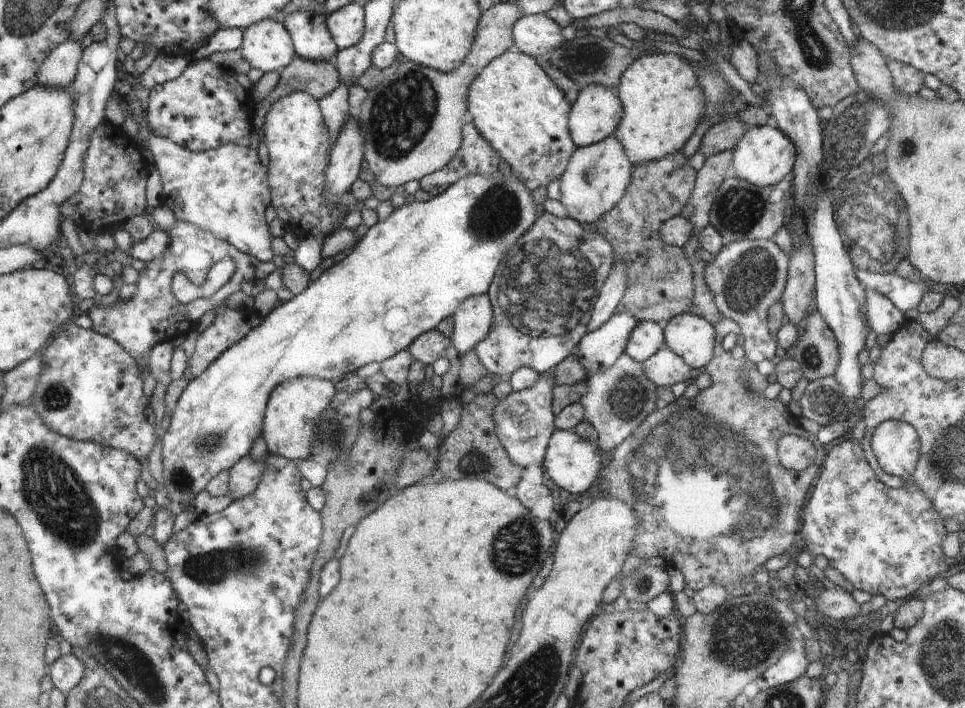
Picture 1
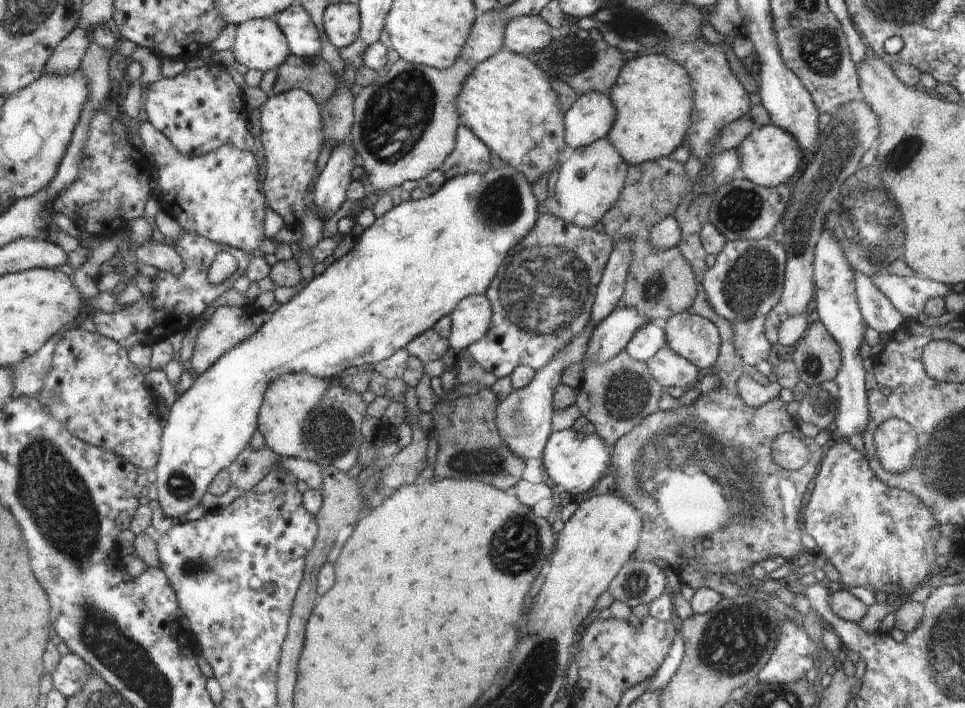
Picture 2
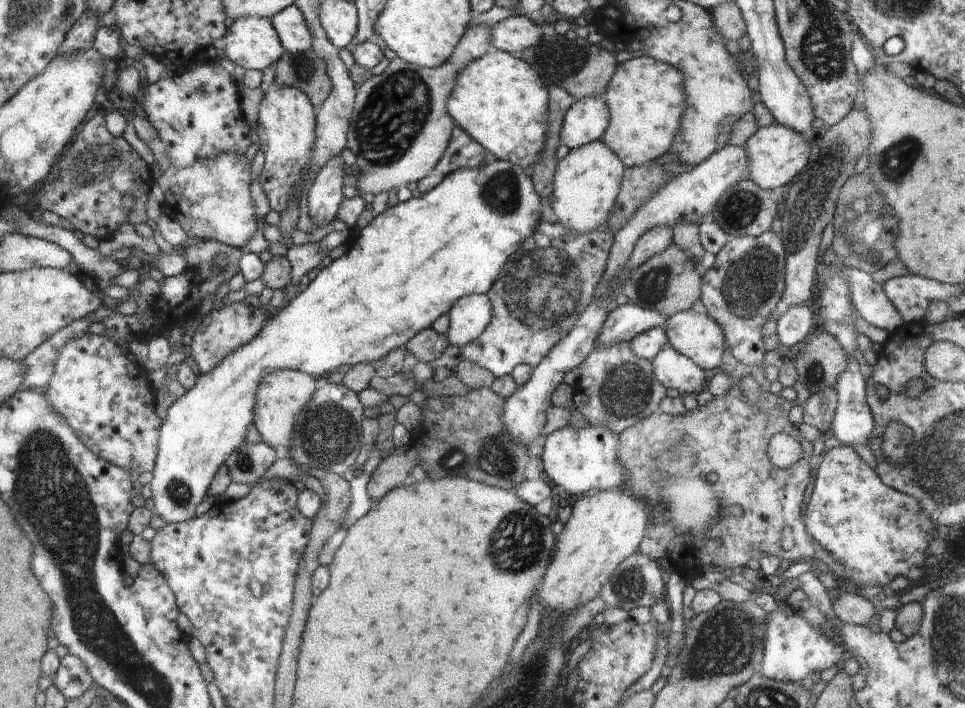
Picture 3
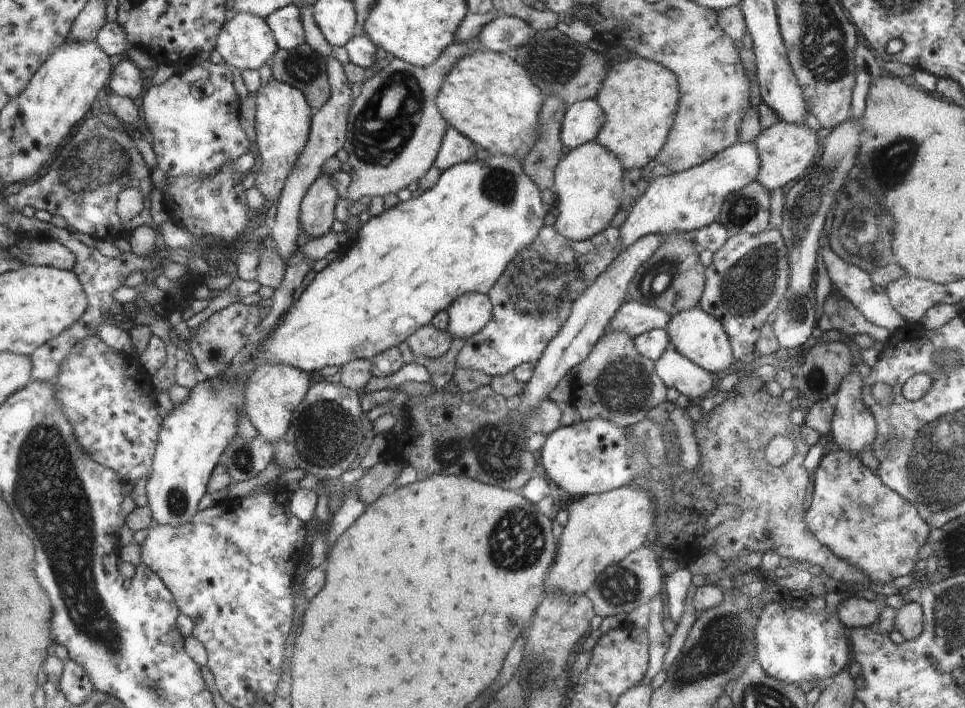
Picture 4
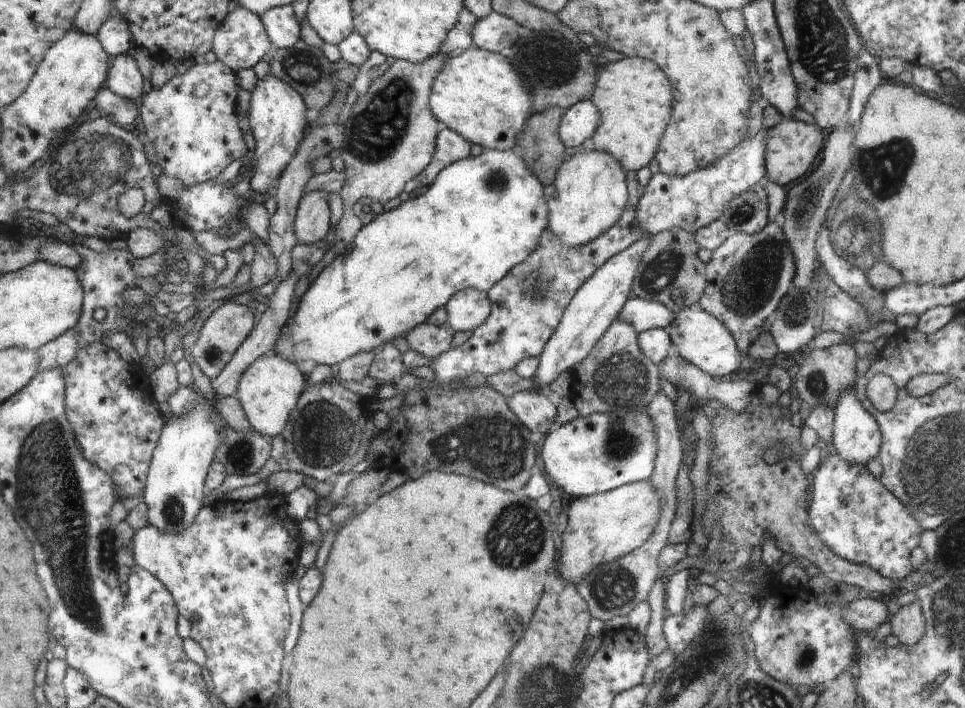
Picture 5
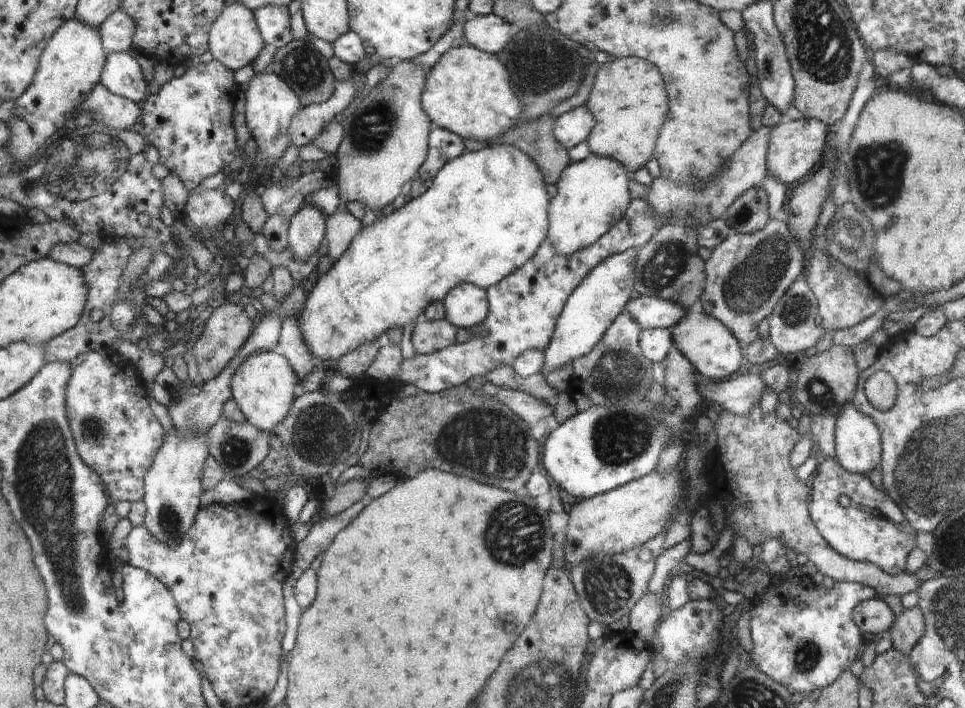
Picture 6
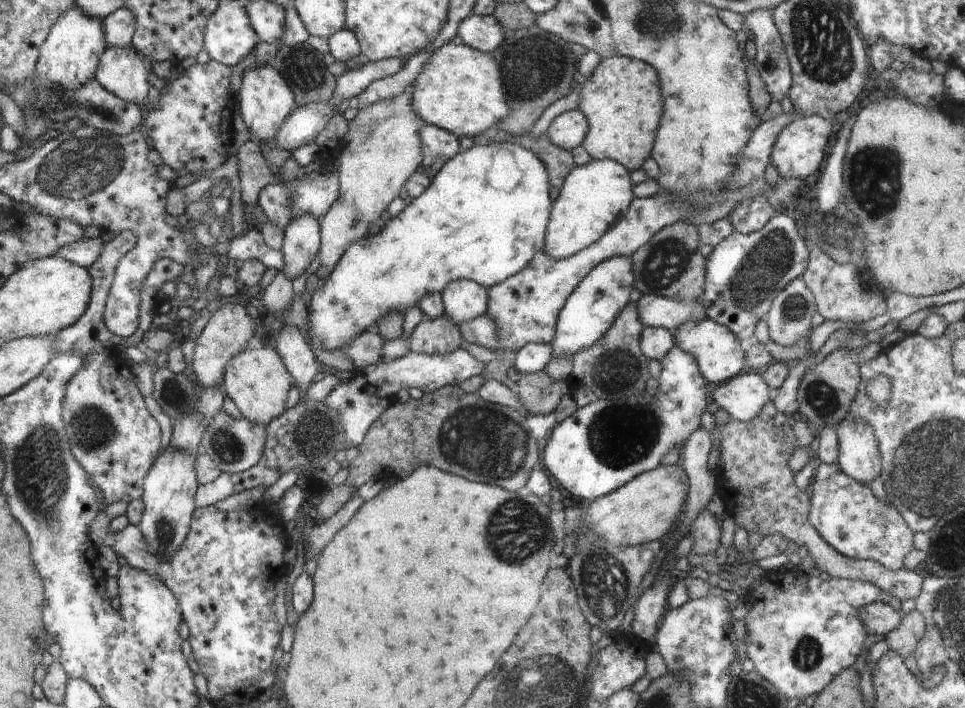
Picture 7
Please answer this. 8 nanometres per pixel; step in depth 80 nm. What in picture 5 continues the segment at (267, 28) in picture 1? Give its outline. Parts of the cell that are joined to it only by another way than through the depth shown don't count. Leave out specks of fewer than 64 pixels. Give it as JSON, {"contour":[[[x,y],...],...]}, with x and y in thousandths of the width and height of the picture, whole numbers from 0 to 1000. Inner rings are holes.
{"contour":[[[247,10],[234,21],[223,55],[223,75],[242,102],[263,97],[282,68],[282,58],[266,18]]]}

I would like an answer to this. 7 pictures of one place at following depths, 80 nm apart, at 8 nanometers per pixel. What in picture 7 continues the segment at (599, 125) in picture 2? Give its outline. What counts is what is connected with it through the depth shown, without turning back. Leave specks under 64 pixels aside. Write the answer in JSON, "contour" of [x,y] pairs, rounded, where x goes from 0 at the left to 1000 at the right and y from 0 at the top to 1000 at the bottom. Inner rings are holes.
{"contour":[[[591,155],[577,164],[570,175],[566,192],[574,206],[593,213],[602,206],[610,188],[610,172],[601,155]]]}

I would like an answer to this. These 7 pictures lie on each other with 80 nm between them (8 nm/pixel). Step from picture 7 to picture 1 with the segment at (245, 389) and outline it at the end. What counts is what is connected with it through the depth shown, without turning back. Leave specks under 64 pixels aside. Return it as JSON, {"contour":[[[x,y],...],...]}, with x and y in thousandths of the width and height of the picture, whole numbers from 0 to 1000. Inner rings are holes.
{"contour":[[[308,532],[293,540],[283,555],[276,576],[274,621],[279,641],[313,653],[323,643],[328,616],[326,605],[346,561],[346,545],[328,532]]]}

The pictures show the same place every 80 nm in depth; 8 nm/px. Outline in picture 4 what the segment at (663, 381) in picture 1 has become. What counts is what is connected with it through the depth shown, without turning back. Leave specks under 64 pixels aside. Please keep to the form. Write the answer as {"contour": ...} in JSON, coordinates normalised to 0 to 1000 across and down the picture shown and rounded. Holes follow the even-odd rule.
{"contour":[[[693,489],[680,510],[680,528],[690,545],[701,548],[716,566],[727,565],[734,558],[739,558],[743,551],[743,532],[725,516],[719,514],[696,489]]]}

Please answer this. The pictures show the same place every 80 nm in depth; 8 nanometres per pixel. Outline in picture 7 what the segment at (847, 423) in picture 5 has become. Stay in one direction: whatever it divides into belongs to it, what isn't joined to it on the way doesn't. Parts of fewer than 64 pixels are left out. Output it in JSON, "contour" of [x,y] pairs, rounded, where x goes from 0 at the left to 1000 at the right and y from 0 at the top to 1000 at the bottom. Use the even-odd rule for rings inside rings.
{"contour":[[[875,592],[867,603],[870,641],[867,655],[883,678],[902,686],[913,671],[910,621],[891,593]]]}

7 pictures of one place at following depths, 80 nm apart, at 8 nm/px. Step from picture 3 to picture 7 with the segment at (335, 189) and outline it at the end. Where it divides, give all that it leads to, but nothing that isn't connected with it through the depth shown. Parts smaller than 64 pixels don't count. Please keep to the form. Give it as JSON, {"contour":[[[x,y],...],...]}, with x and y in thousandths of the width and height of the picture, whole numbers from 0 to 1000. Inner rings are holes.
{"contour":[[[311,305],[305,308],[298,316],[294,328],[294,345],[292,346],[292,357],[294,360],[295,376],[292,380],[292,387],[301,394],[301,398],[311,393],[322,370],[330,360],[333,352],[333,319],[332,312],[323,305]]]}

